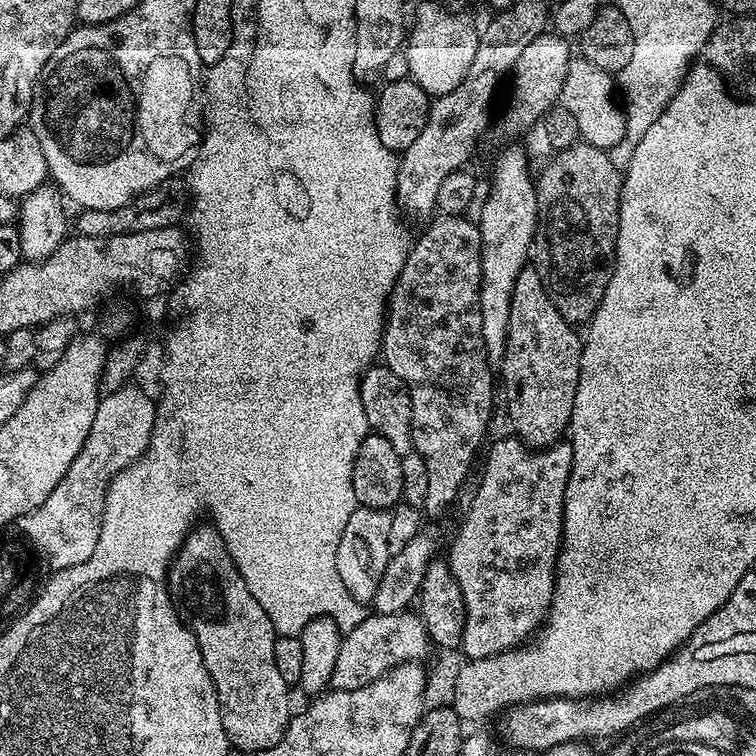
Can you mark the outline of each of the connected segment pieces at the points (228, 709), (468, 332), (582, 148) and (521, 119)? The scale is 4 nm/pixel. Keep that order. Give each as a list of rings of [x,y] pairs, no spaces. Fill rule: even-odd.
[[[201,526],[193,527],[185,538],[183,544],[180,545],[180,551],[176,553],[171,565],[170,576],[182,591],[188,592],[184,596],[186,603],[192,607],[192,620],[190,619],[190,627],[193,634],[196,635],[198,646],[202,650],[202,660],[206,662],[206,670],[210,674],[210,678],[216,687],[216,697],[220,703],[220,713],[222,714],[222,726],[228,735],[229,745],[233,749],[241,748],[244,752],[252,752],[252,754],[259,754],[262,750],[266,750],[270,746],[274,746],[284,736],[284,731],[288,729],[288,721],[290,719],[290,711],[288,712],[288,692],[290,692],[290,685],[282,682],[282,674],[278,671],[278,666],[274,663],[274,642],[277,634],[276,628],[272,625],[272,617],[269,609],[258,598],[254,598],[254,594],[250,594],[250,590],[246,586],[246,582],[242,578],[242,574],[238,570],[238,566],[230,558],[230,554],[226,550],[226,542],[221,538],[220,533],[216,531],[215,527],[208,526],[208,528],[200,528]]]
[[[437,215],[431,221],[433,224],[417,240],[415,237],[390,293],[384,318],[382,360],[384,356],[383,363],[408,387],[412,403],[412,447],[422,462],[426,462],[426,471],[430,473],[423,511],[432,516],[442,515],[459,494],[468,467],[492,420],[494,368],[488,362],[486,342],[482,338],[480,305],[482,238],[479,227],[468,219],[467,215]]]
[[[577,142],[569,146],[569,148],[557,151],[553,156],[552,164],[546,165],[541,172],[538,172],[538,179],[536,180],[538,220],[536,222],[536,238],[534,241],[534,260],[540,269],[540,275],[544,285],[548,288],[548,296],[562,314],[562,318],[566,318],[568,323],[573,326],[584,326],[591,321],[592,315],[598,310],[598,306],[606,294],[606,286],[610,286],[610,278],[614,274],[618,230],[620,229],[620,191],[624,188],[624,178],[621,169],[616,169],[617,161],[605,149],[594,146],[593,144]]]
[[[545,34],[534,38],[534,42],[530,42],[530,46],[526,46],[522,54],[518,54],[518,62],[510,73],[512,97],[509,98],[508,109],[504,112],[504,128],[512,136],[526,131],[527,128],[535,129],[546,112],[558,103],[562,94],[562,86],[566,82],[574,53],[568,49],[568,40],[563,35],[553,35]]]

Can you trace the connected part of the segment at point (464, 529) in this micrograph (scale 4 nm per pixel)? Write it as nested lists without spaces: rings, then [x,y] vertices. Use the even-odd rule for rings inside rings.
[[[508,434],[505,440],[493,442],[492,449],[488,452],[488,461],[484,464],[484,477],[481,478],[480,485],[477,486],[476,493],[472,496],[472,509],[469,510],[468,517],[461,522],[460,529],[457,530],[456,537],[452,540],[452,556],[450,555],[452,573],[458,582],[458,586],[462,586],[462,594],[466,598],[466,606],[470,613],[462,645],[462,652],[465,652],[465,657],[480,660],[483,656],[493,656],[499,652],[507,652],[510,648],[518,648],[544,623],[544,617],[547,616],[548,608],[552,604],[552,595],[556,585],[556,558],[560,555],[564,538],[564,495],[568,489],[571,469],[571,443],[557,442],[548,448],[533,450],[512,434]]]

